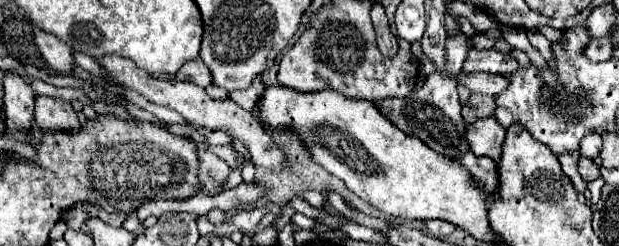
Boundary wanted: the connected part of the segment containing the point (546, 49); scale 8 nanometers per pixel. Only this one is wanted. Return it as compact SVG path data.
M527 29L525 33L527 33L531 45L533 45L533 47L535 47L535 49L545 57L545 59L551 61L551 59L553 59L553 57L551 57L551 43L549 43L549 41L539 33L539 31L535 31L535 29Z

